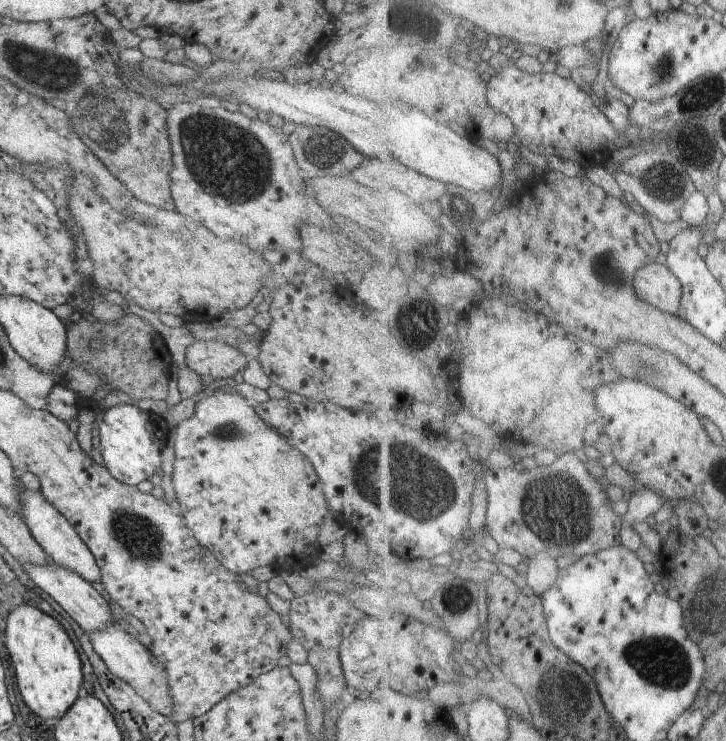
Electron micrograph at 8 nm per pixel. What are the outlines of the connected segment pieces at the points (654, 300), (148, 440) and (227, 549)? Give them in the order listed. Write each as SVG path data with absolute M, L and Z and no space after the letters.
M652 264L638 272L636 287L640 297L668 313L682 310L685 286L664 264Z
M120 404L106 410L102 420L98 417L96 422L105 467L116 480L126 485L138 485L161 468L161 451L168 436L159 429L154 414L143 412L136 405Z
M218 387L210 389L196 404L192 417L180 422L177 429L172 480L181 516L191 536L223 568L241 575L267 565L277 570L288 568L302 552L302 558L308 558L306 552L312 544L316 546L320 525L329 516L322 484L310 460L269 428L256 415L251 401L221 392Z

